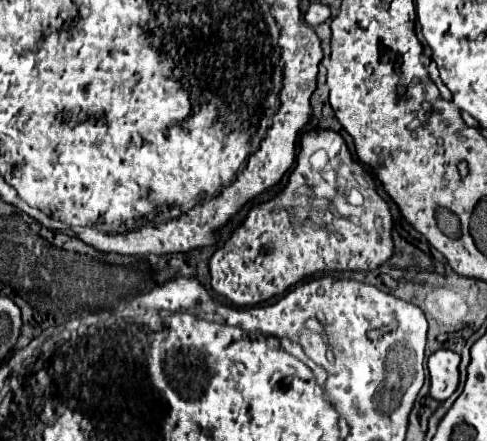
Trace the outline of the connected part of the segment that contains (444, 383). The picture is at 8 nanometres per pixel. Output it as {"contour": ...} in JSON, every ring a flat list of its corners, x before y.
{"contour":[[437,350,428,358,427,366,430,377,429,396,449,398,459,384,459,354,451,350]]}

